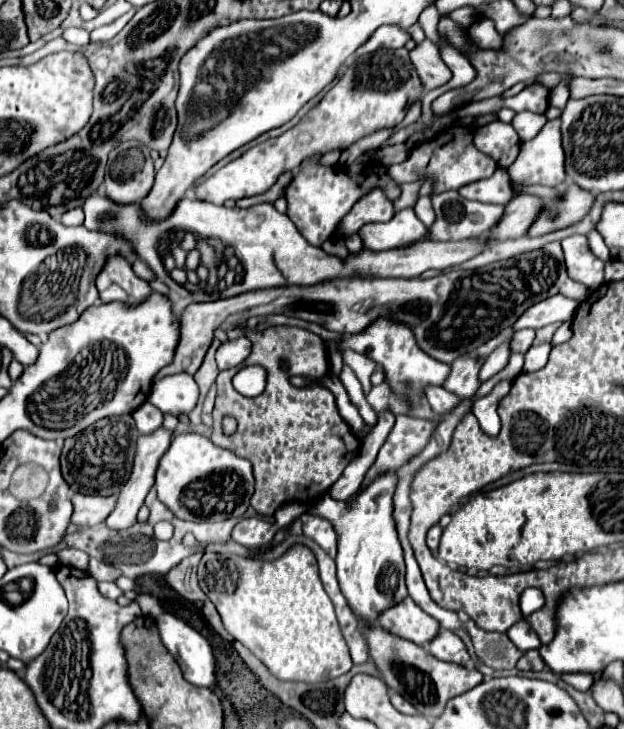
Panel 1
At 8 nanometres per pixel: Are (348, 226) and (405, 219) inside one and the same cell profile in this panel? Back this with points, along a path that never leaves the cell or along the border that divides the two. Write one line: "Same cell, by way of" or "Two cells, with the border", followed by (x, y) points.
Two cells, with the border (359, 233), (359, 230), (363, 226), (365, 226), (365, 224), (375, 222), (389, 222), (389, 220), (393, 218), (396, 212)

